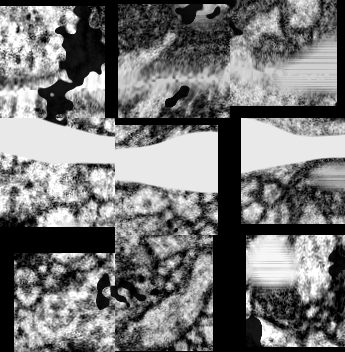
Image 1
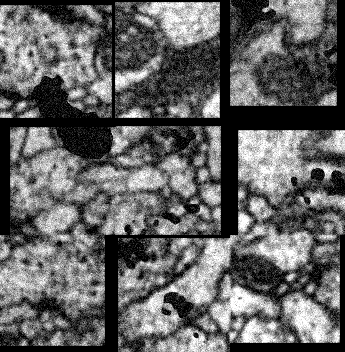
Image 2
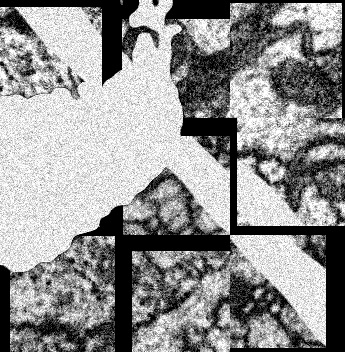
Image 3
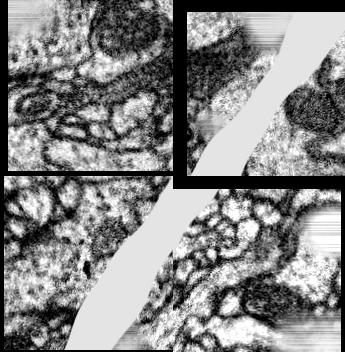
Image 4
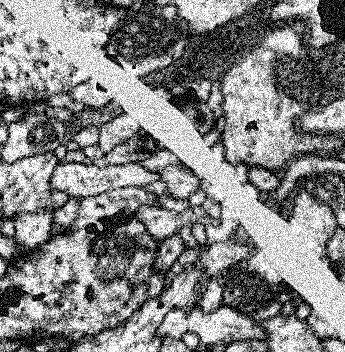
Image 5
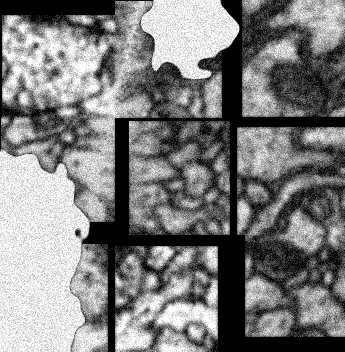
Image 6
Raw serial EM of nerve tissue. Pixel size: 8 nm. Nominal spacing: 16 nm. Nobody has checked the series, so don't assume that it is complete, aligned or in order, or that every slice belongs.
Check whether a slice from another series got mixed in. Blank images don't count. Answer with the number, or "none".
none

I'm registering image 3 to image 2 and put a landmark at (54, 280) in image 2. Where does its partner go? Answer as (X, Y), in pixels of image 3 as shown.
(60, 299)

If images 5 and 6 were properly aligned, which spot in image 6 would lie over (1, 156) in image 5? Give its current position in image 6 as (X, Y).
(7, 139)

